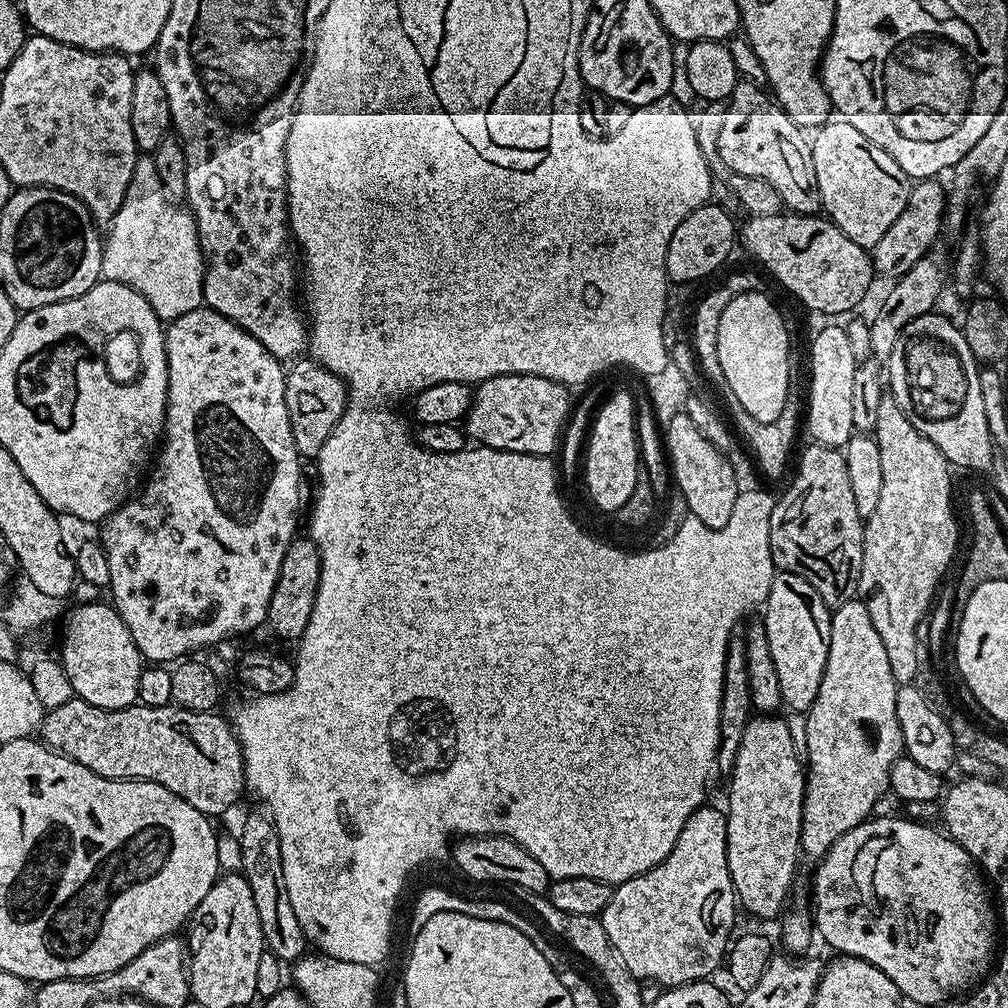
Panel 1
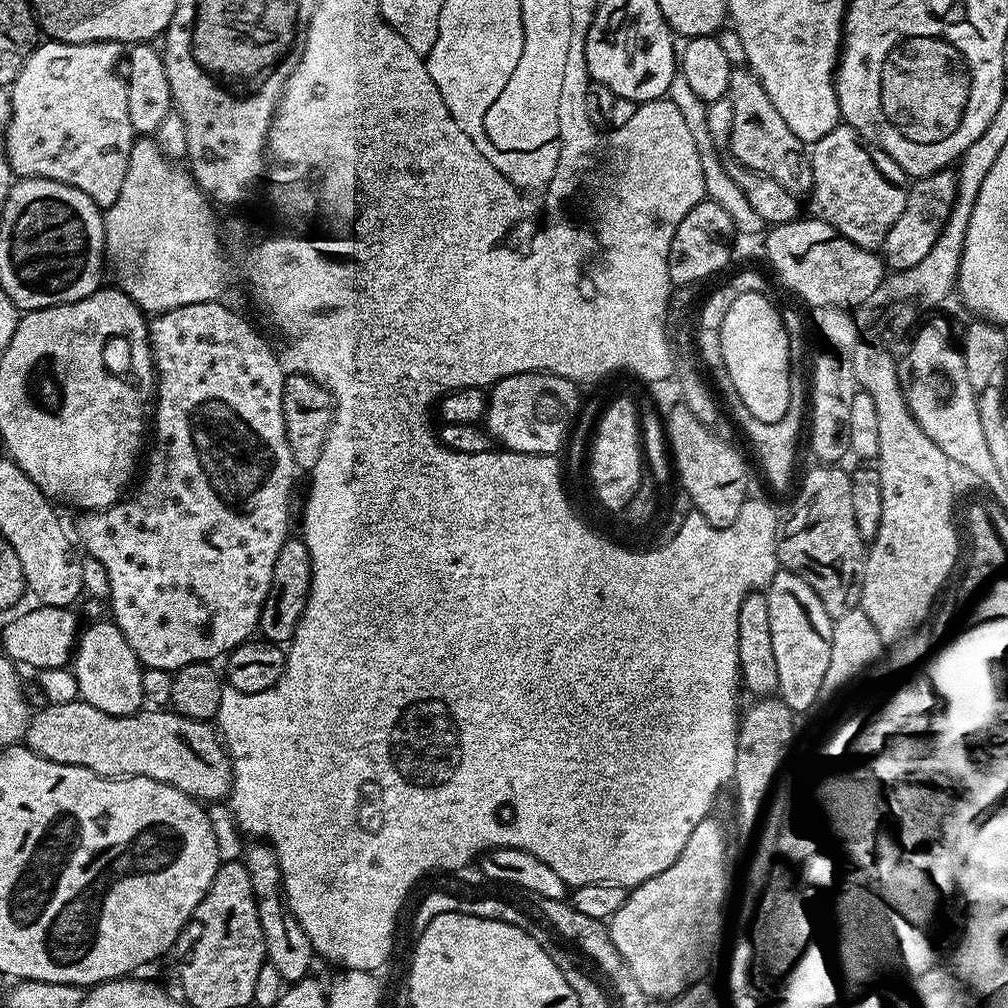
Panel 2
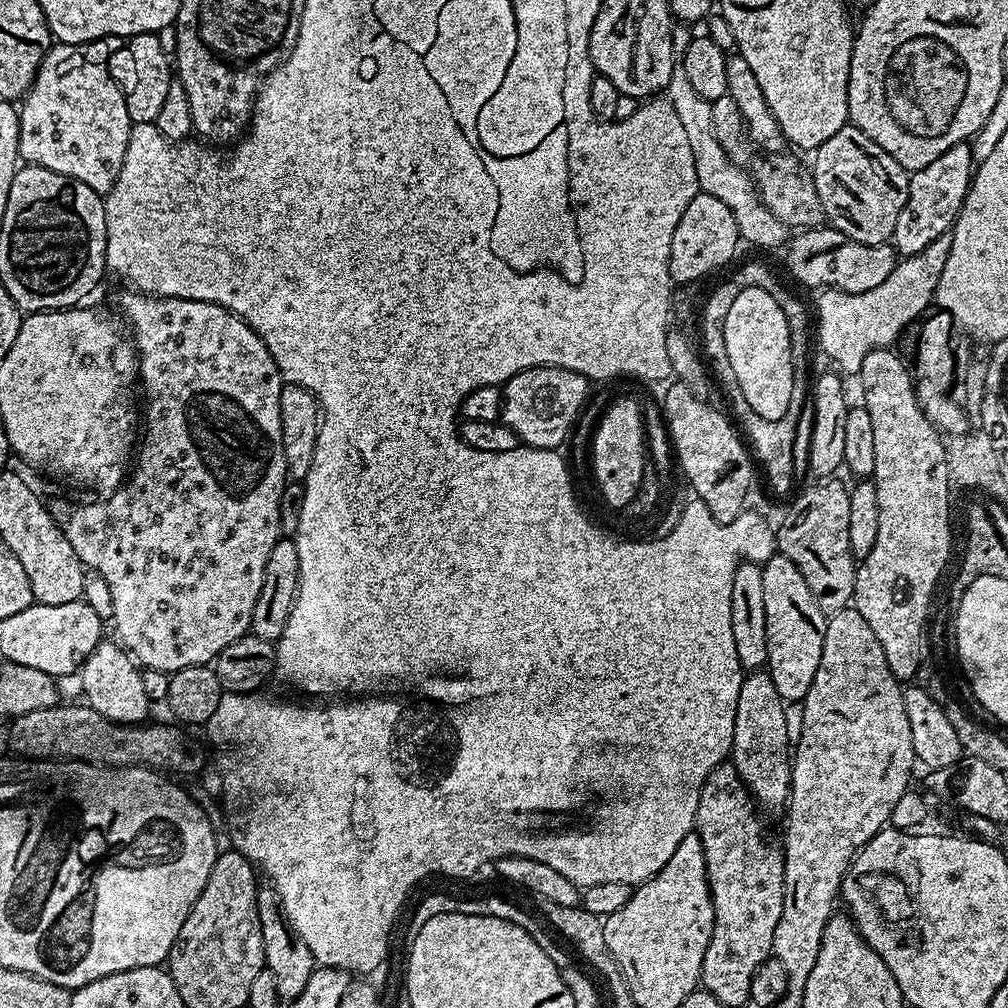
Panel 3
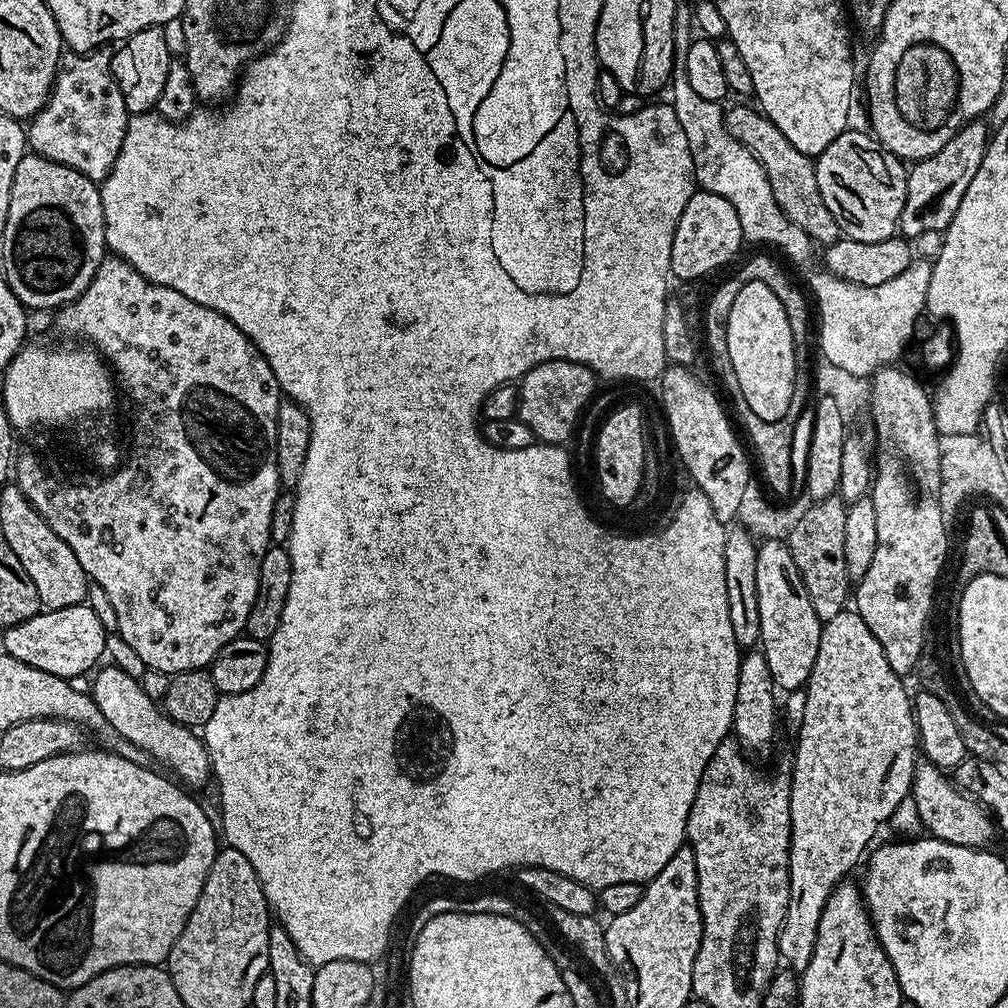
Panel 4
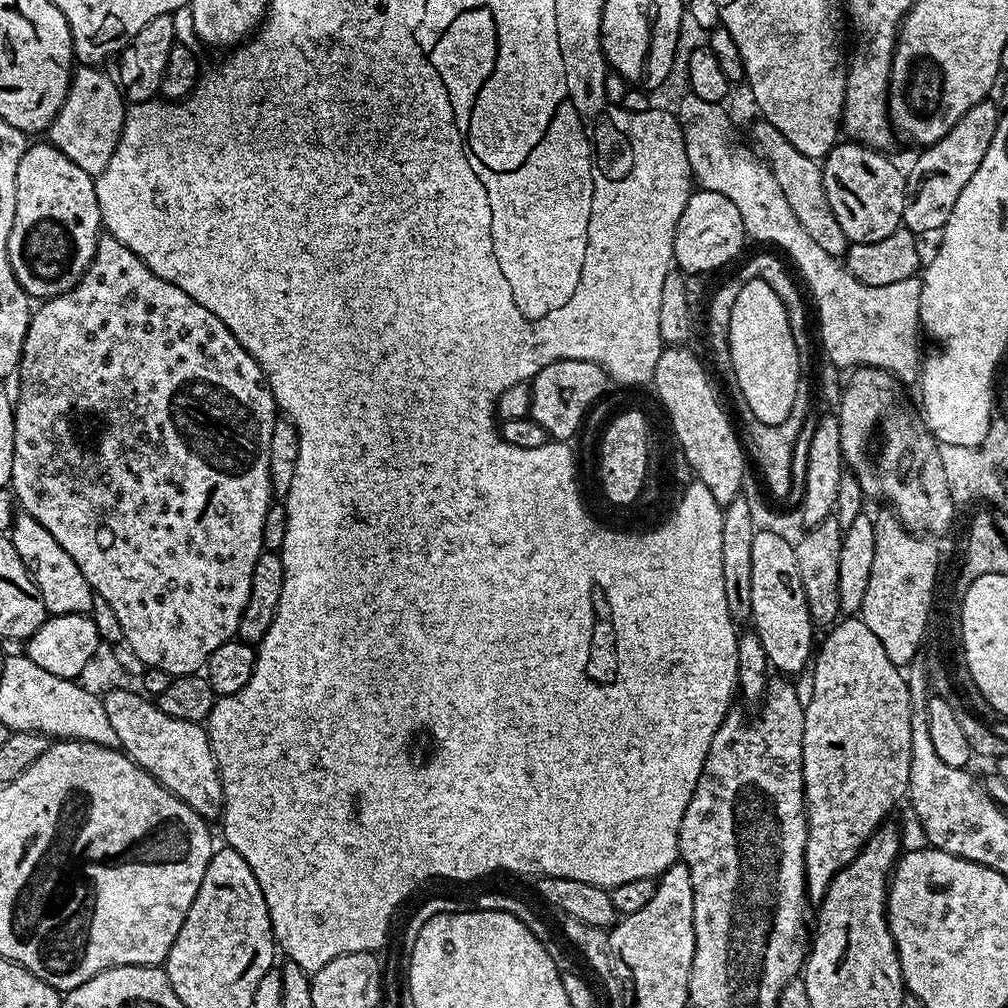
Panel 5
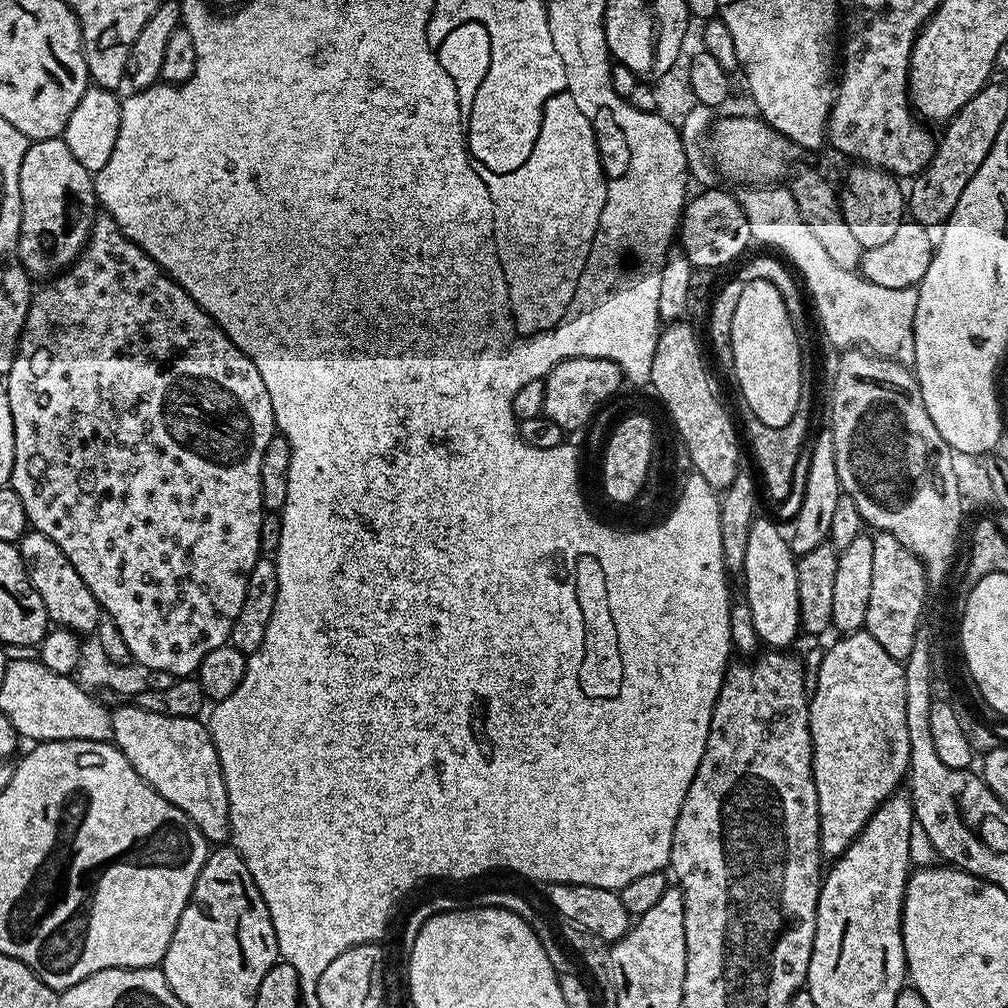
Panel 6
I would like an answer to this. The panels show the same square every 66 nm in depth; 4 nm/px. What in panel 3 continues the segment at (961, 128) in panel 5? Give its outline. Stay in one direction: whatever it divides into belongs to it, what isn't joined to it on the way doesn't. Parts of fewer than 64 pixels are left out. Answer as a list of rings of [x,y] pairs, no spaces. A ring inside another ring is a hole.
[[[968,142],[950,146],[950,150],[946,150],[946,154],[938,154],[930,166],[922,166],[922,170],[909,175],[906,206],[902,206],[902,214],[898,214],[898,222],[890,241],[901,257],[907,258],[926,250],[930,242],[951,229],[956,223],[956,215],[964,205],[973,175],[972,145]]]

